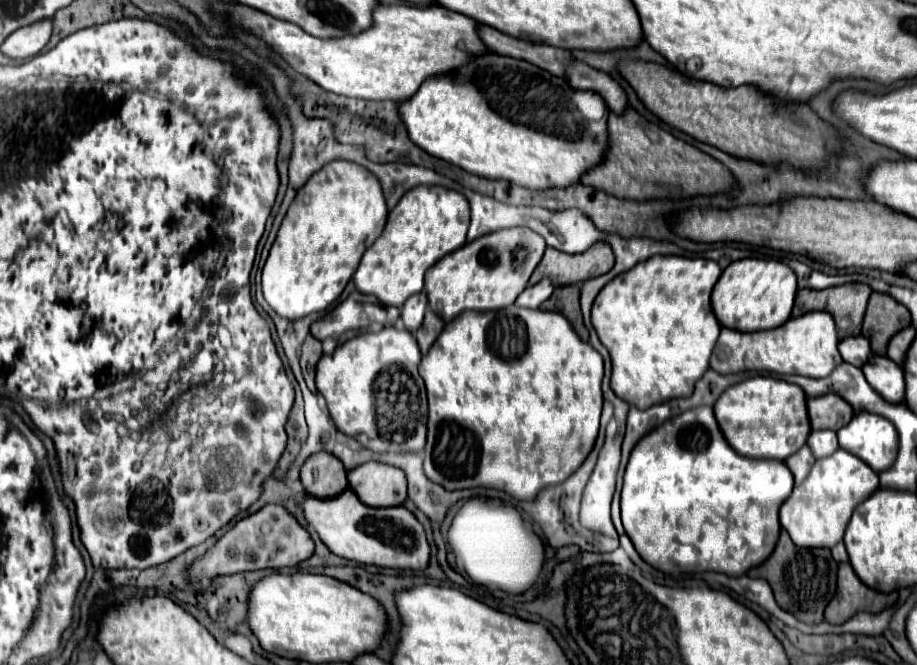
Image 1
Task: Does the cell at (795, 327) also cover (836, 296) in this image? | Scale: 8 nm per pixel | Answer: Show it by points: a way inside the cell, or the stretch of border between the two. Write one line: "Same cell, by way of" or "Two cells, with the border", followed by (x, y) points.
Two cells, with the border (791, 317), (803, 316), (804, 314), (813, 311), (827, 312), (828, 314), (833, 315), (834, 320), (836, 321), (838, 336), (840, 340)

